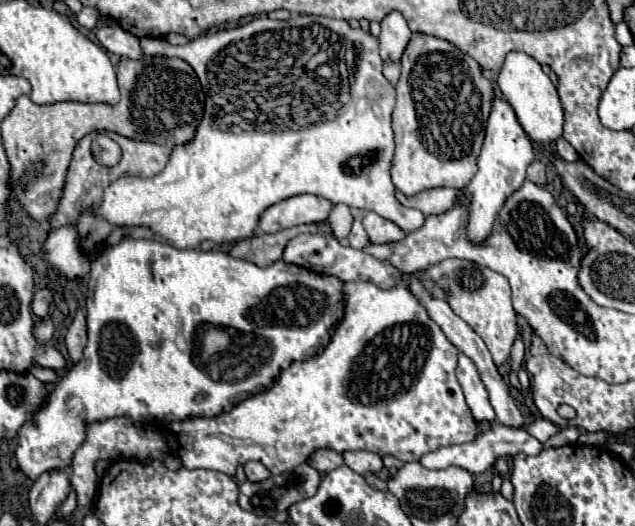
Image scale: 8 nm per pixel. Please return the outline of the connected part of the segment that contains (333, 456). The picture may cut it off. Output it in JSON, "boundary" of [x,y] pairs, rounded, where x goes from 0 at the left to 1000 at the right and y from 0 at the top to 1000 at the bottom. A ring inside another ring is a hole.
{"boundary":[[[498,854],[485,869],[485,884],[494,888],[498,895],[504,895],[504,899],[517,899],[517,895],[535,888],[539,880],[542,880],[539,865],[532,857],[523,857],[523,854]]]}

